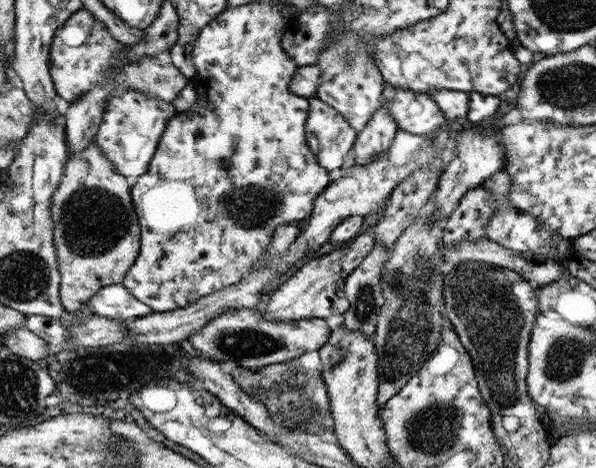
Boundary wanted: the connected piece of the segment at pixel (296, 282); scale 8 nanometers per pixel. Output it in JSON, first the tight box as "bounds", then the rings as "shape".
{"bounds":[262,225,375,324],"shape":[[[371,225],[357,237],[353,237],[349,243],[341,245],[341,249],[304,262],[291,278],[284,280],[283,286],[266,298],[262,308],[263,319],[287,324],[291,321],[314,317],[327,318],[345,313],[350,307],[350,300],[345,292],[346,280],[374,250],[374,243],[375,225]]]}

